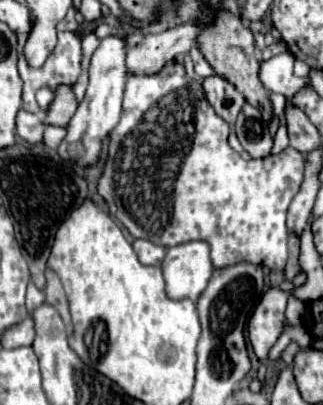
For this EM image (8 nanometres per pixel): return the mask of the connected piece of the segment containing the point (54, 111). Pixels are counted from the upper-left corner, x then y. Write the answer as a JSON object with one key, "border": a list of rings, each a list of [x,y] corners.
{"border":[[[58,86],[54,92],[54,100],[50,102],[46,114],[44,114],[44,124],[52,126],[66,126],[68,120],[72,118],[72,112],[76,110],[78,102],[74,96],[72,86]]]}

